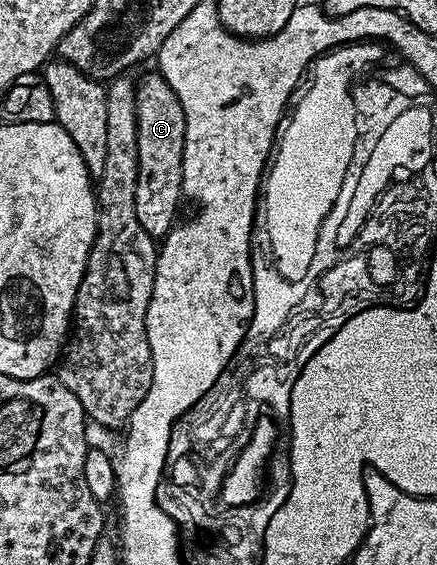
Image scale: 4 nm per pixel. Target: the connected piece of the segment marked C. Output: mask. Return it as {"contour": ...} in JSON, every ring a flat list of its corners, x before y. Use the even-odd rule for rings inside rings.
{"contour":[[157,73,146,75,137,80,134,92,136,93,136,145,138,146,138,180,136,181,136,217,148,233,156,241,161,241,174,230,178,215,178,202,183,202,182,154,184,153,184,109,180,109,180,101,176,93,172,93,172,85,164,81,164,77]]}

